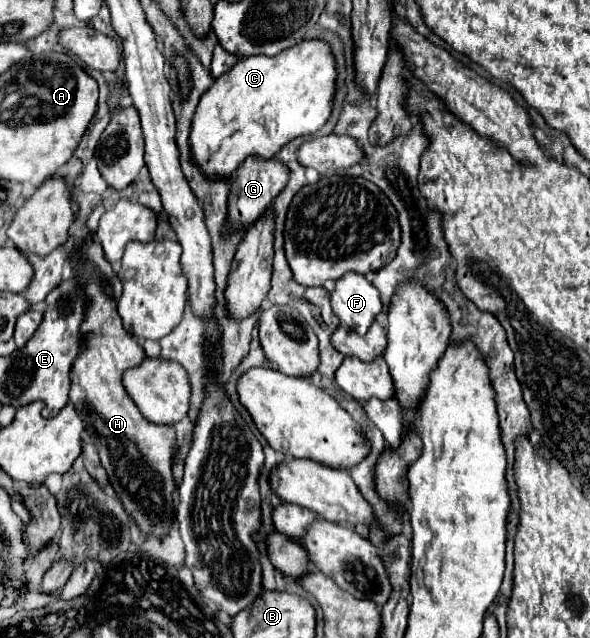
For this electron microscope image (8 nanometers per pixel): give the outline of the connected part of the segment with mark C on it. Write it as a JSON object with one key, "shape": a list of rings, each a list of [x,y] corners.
{"shape":[[[302,41],[296,47],[290,47],[276,57],[256,55],[240,59],[228,73],[214,79],[210,89],[200,97],[200,105],[192,117],[190,129],[190,163],[198,165],[200,173],[208,179],[230,179],[242,161],[250,155],[260,159],[272,159],[288,141],[300,135],[316,133],[332,111],[334,97],[334,57],[330,47],[320,41]]]}

